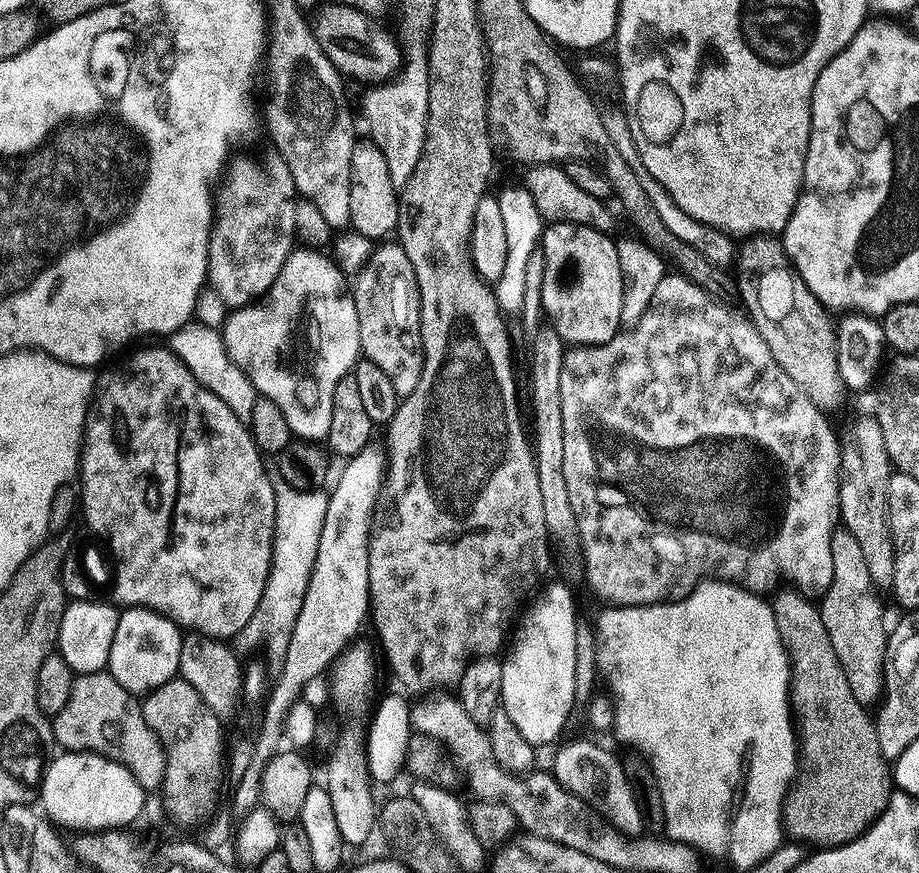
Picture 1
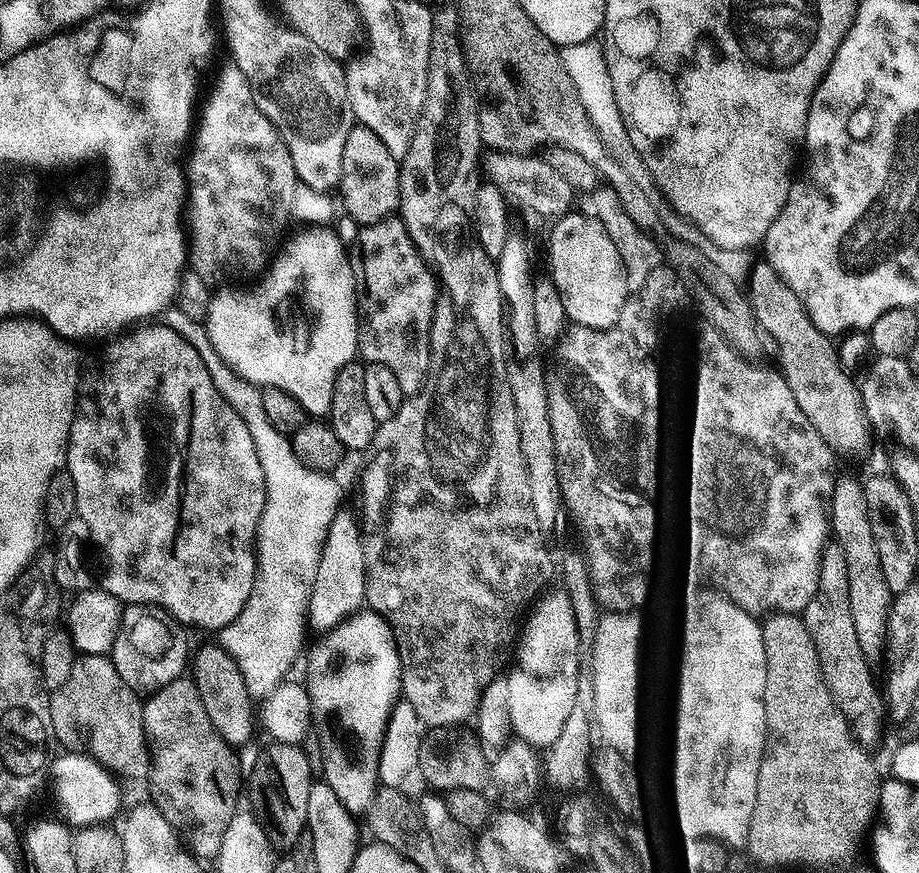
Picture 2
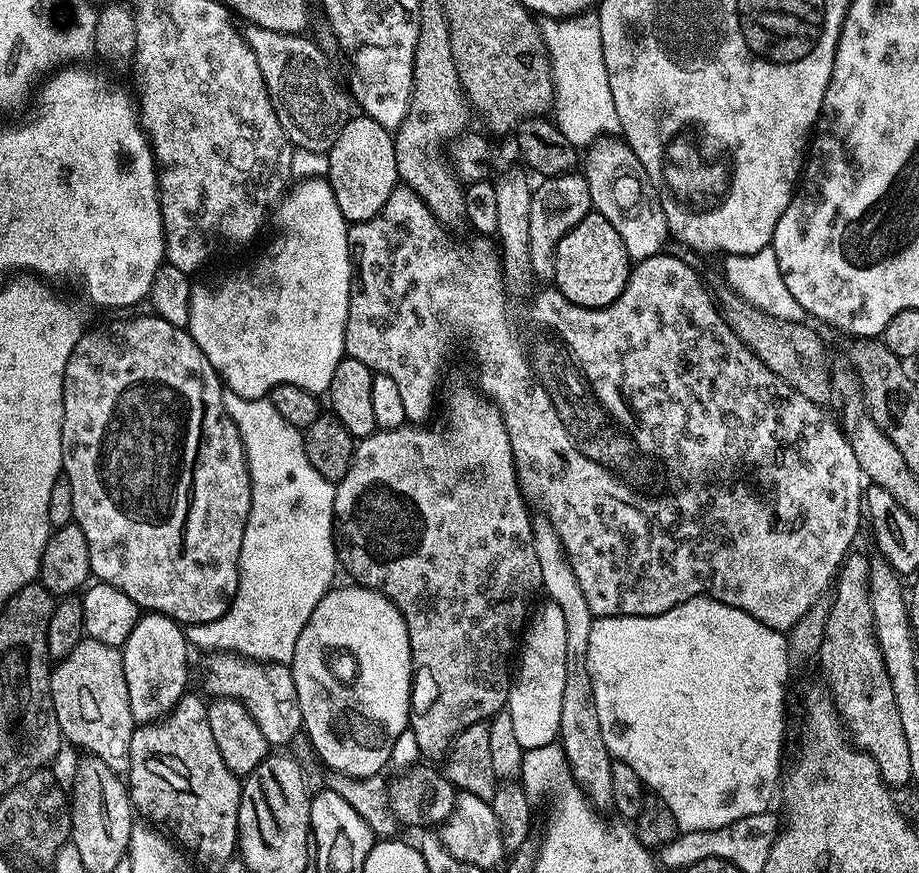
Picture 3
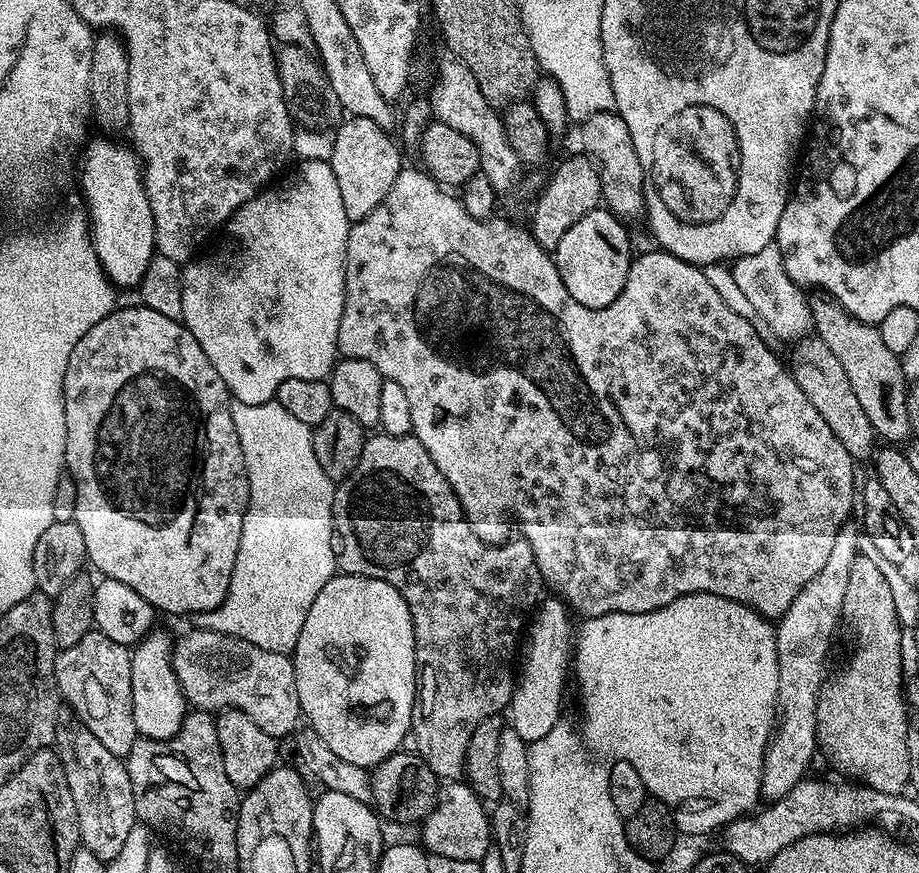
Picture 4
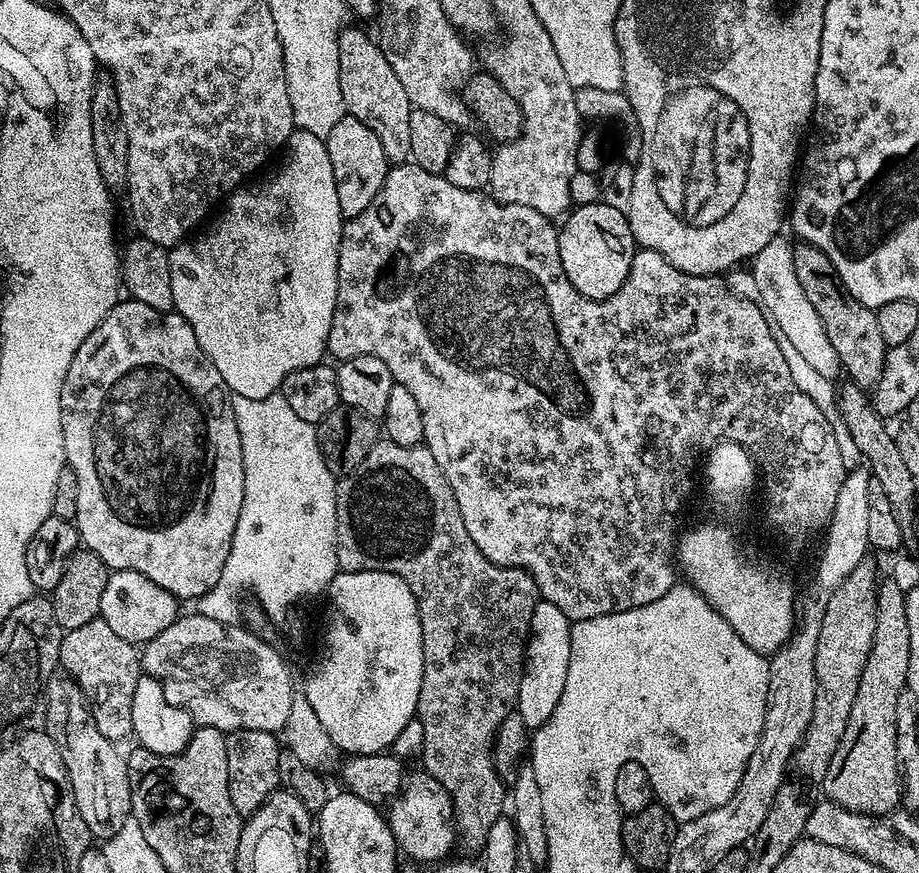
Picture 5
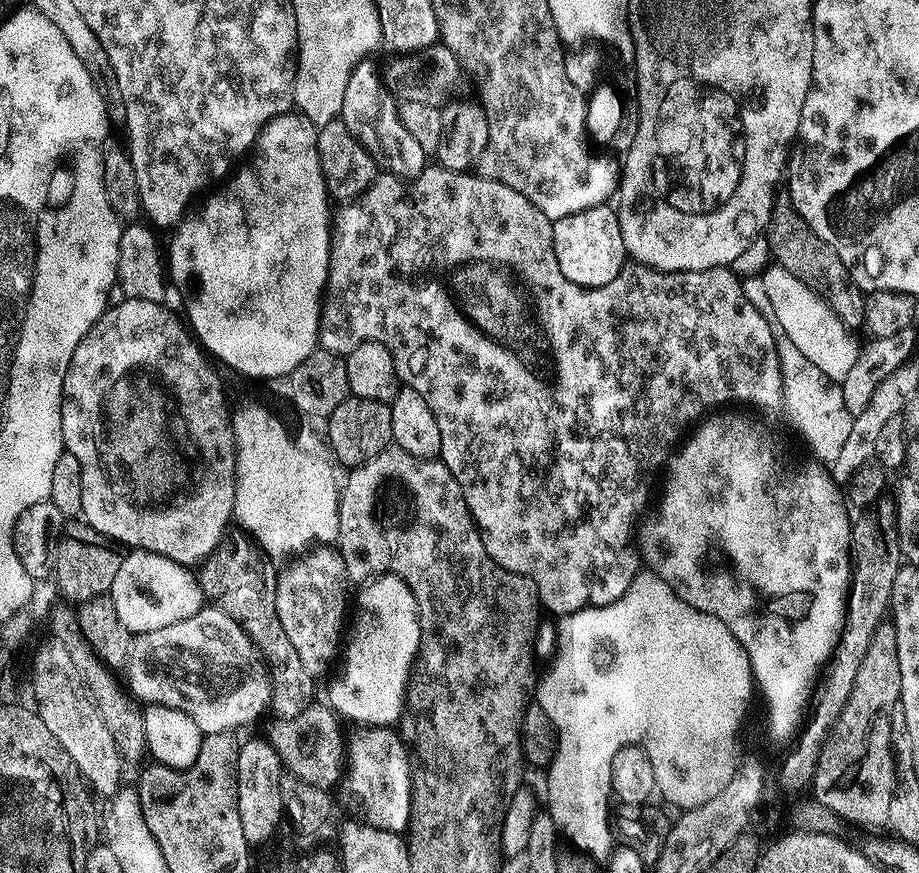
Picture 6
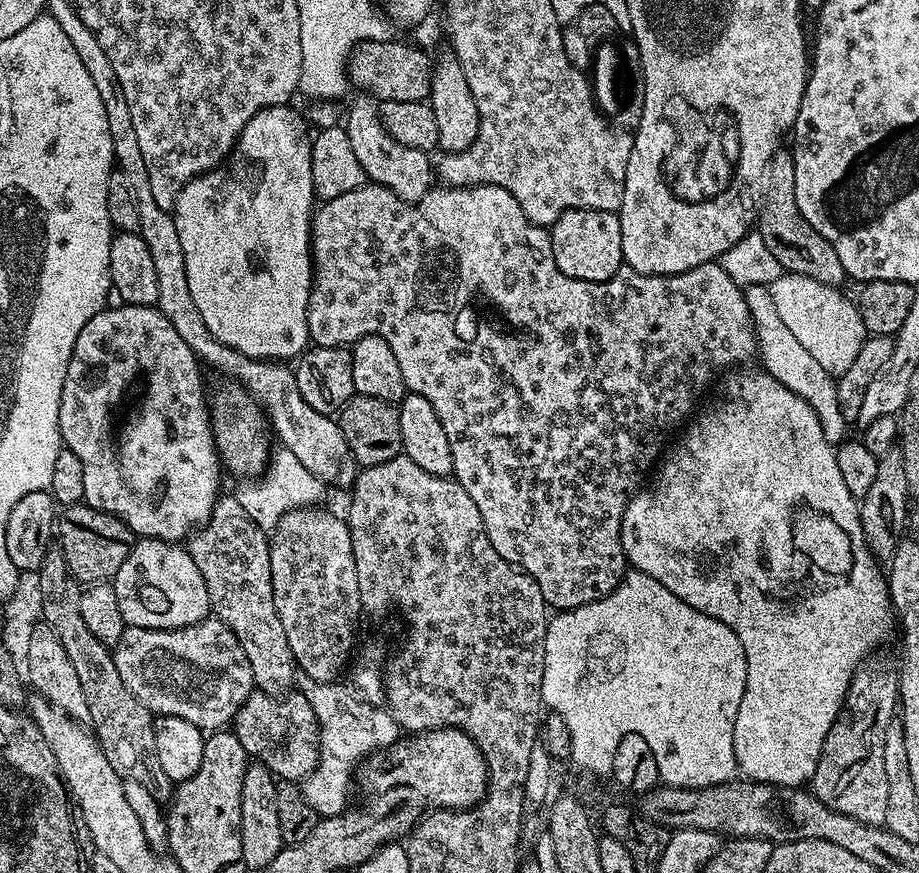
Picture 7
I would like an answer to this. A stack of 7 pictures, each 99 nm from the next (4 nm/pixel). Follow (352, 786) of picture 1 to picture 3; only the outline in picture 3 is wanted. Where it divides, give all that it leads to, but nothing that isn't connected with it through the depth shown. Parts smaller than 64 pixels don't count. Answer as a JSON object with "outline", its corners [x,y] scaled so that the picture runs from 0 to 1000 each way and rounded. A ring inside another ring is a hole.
{"outline":[[[362,671],[357,679],[342,694],[342,703],[337,703],[337,712],[329,717],[329,726],[324,726],[324,735],[320,740],[320,754],[317,758],[320,788],[324,790],[324,806],[329,813],[329,834],[335,838],[335,848],[344,857],[357,857],[353,871],[358,875],[361,884],[371,884],[373,889],[383,889],[386,893],[396,893],[400,889],[411,889],[422,880],[425,872],[425,860],[429,859],[429,850],[432,850],[437,840],[445,837],[446,817],[448,813],[448,746],[446,745],[446,731],[442,722],[442,712],[437,703],[413,678],[406,674],[369,674]]]}

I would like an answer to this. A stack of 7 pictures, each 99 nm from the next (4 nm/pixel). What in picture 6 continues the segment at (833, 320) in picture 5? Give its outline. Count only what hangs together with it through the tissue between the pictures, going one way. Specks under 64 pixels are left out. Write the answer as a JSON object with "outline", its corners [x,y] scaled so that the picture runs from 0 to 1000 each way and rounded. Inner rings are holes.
{"outline":[[[849,218],[844,221],[844,235],[840,237],[840,252],[834,262],[834,276],[836,284],[840,288],[840,298],[845,304],[853,306],[863,316],[877,324],[905,352],[906,359],[924,378],[935,377],[940,369],[940,340],[927,320],[923,317],[923,307],[908,291],[881,259],[868,245],[868,241],[862,235],[862,227],[856,219]]]}

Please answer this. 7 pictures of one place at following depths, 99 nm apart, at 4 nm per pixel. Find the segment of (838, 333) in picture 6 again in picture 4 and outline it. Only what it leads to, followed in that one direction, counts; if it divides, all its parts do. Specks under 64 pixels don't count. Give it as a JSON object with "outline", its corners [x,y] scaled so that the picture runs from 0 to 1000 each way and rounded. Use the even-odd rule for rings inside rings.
{"outline":[[[843,278],[836,279],[822,292],[802,294],[795,308],[803,330],[816,342],[819,356],[829,362],[847,386],[864,392],[880,381],[884,372],[880,342],[872,326],[864,324],[855,312],[850,286]]]}

